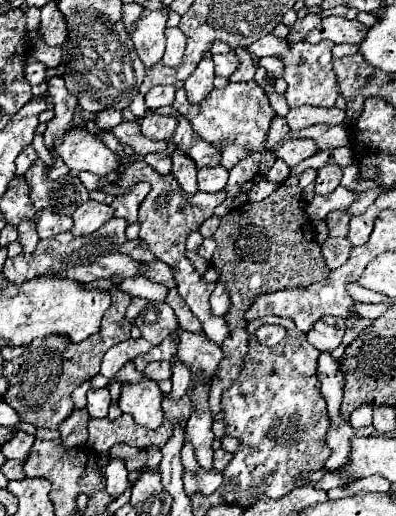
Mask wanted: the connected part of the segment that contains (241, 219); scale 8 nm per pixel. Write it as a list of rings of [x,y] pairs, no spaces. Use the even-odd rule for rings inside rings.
[[[289,178],[283,186],[279,186],[271,196],[261,202],[247,200],[243,206],[233,208],[221,218],[213,240],[217,242],[217,250],[211,258],[211,268],[219,272],[221,284],[225,284],[231,306],[225,314],[231,336],[221,344],[223,360],[217,376],[219,382],[211,382],[209,392],[209,408],[215,418],[221,412],[221,394],[237,382],[241,372],[241,360],[245,360],[247,348],[247,332],[245,332],[245,308],[253,304],[253,300],[265,292],[277,292],[283,288],[305,288],[313,282],[325,280],[329,276],[329,268],[325,268],[325,258],[321,254],[321,246],[313,240],[315,230],[305,214],[305,202],[301,196],[301,188],[297,186],[297,178]]]

